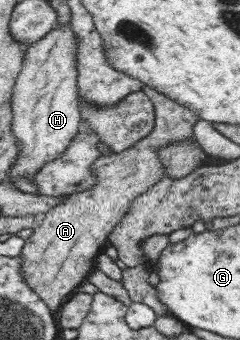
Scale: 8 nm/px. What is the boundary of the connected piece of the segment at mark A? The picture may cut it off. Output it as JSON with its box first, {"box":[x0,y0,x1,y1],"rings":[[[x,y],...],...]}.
{"box":[17,85,198,312],"rings":[[[144,85],[141,90],[152,99],[156,109],[154,132],[128,150],[112,156],[99,156],[94,160],[91,164],[94,184],[83,191],[57,197],[59,201],[56,206],[46,212],[42,224],[33,229],[17,255],[23,281],[44,301],[49,312],[56,312],[58,306],[74,292],[74,288],[85,283],[88,274],[97,268],[96,257],[109,245],[110,232],[127,215],[132,201],[154,186],[165,174],[165,166],[157,155],[157,148],[193,135],[193,124],[198,118],[192,109],[148,85]]]}

